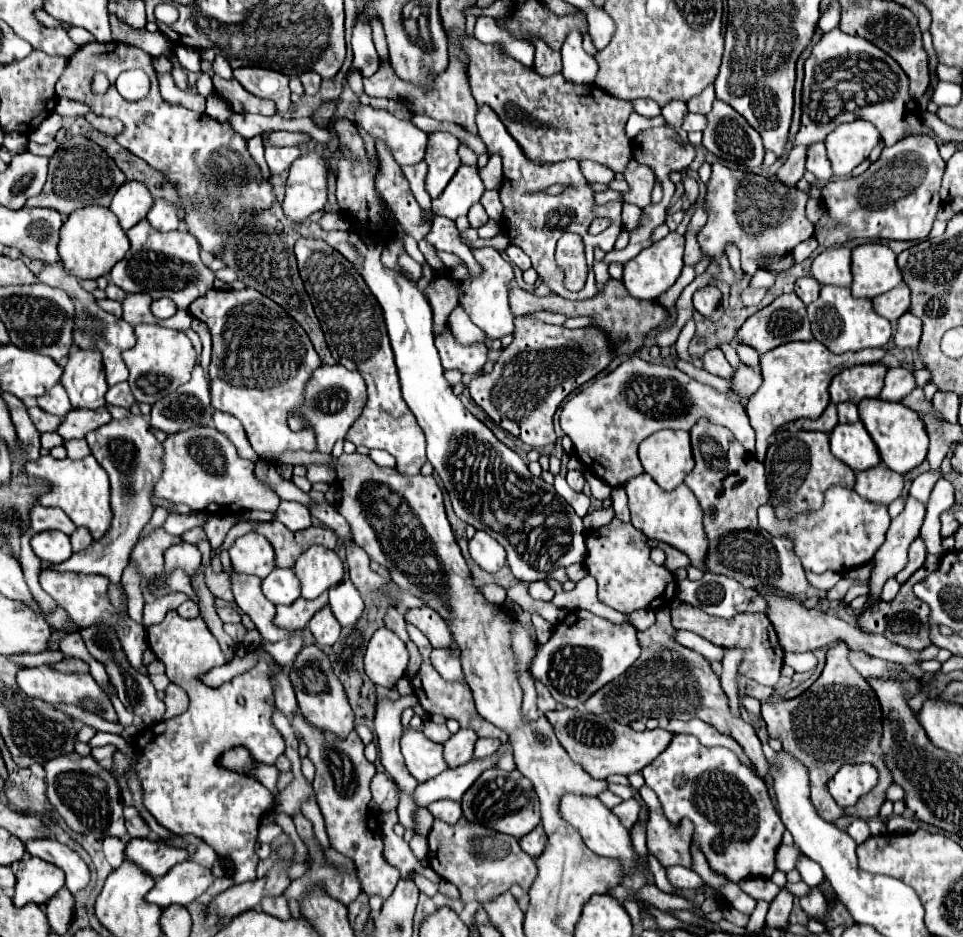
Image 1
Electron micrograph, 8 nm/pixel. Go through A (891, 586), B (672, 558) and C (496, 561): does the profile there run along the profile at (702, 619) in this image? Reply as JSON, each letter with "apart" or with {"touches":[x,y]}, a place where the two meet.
{"A":"apart","B":"apart","C":"apart"}

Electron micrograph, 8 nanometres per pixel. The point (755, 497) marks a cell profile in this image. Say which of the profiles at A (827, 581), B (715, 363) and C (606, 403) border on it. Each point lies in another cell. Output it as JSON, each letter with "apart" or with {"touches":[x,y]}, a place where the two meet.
{"A":{"touches":[806,577]},"B":"apart","C":{"touches":[723,426]}}

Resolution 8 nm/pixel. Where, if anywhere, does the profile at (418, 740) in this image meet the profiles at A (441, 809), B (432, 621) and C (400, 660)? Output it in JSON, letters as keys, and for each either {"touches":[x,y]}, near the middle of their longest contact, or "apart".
{"A":"apart","B":"apart","C":"apart"}

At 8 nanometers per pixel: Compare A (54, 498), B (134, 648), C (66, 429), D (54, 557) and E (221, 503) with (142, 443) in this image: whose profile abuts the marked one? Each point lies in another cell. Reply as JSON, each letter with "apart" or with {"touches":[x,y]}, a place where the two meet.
{"A":{"touches":[110,494]},"B":{"touches":[98,575]},"C":{"touches":[98,428]},"D":{"touches":[62,562]},"E":{"touches":[162,468]}}

